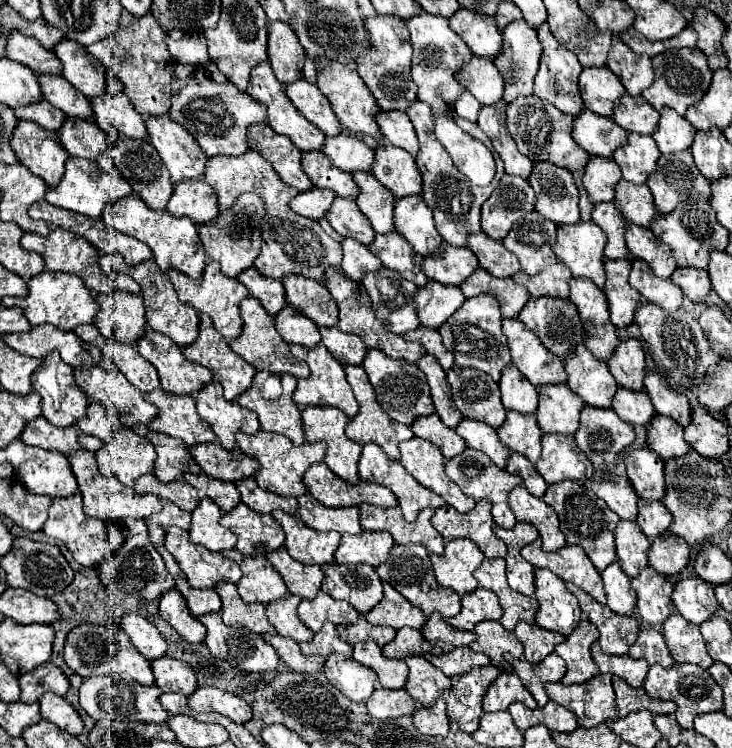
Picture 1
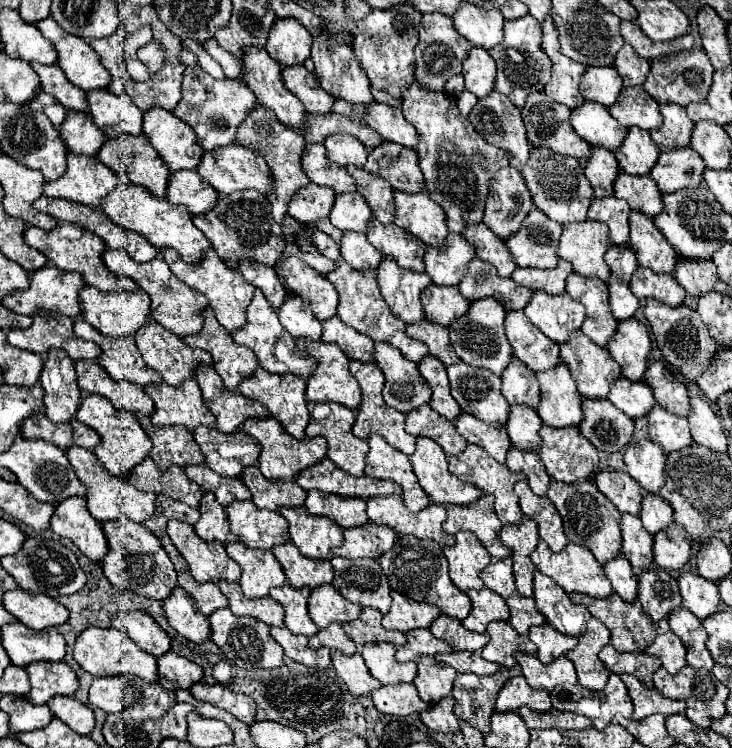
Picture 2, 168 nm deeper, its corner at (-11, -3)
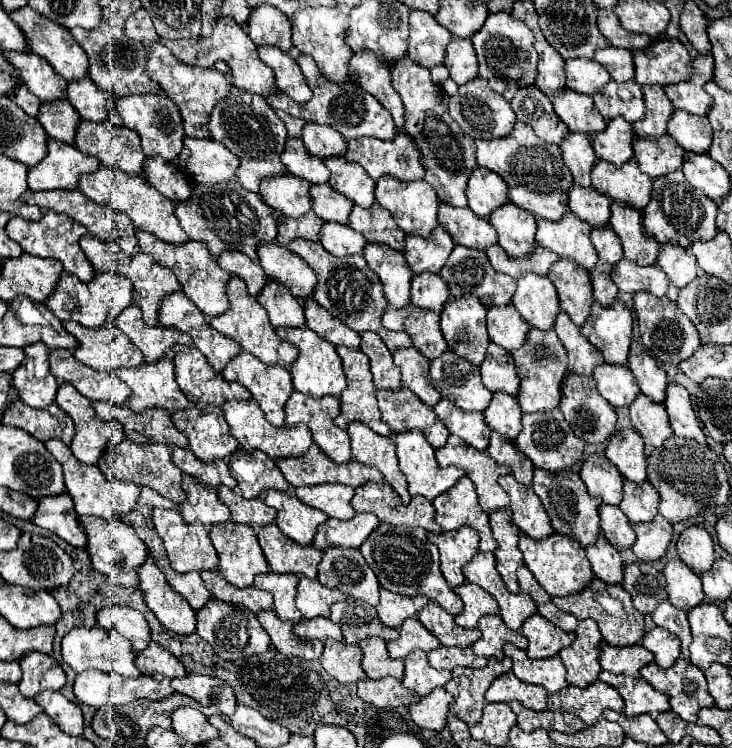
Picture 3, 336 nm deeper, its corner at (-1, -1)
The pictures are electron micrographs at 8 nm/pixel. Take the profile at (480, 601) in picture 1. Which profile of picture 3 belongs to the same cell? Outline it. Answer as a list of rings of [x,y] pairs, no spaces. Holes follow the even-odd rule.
[[[470,582],[454,588],[454,592],[462,598],[464,602],[464,610],[462,614],[458,614],[454,620],[458,626],[462,628],[476,628],[478,620],[482,616],[488,614],[498,614],[498,602],[494,602],[494,598],[490,594],[486,594],[486,590],[482,590],[480,586],[474,586]]]

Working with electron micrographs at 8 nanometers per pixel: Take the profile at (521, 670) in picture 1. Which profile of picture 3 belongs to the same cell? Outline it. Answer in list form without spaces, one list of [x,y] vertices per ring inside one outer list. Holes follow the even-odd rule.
[[[504,646],[504,654],[514,662],[512,672],[518,676],[518,680],[526,684],[544,686],[548,692],[558,692],[568,684],[566,670],[558,654],[544,660],[532,660],[526,656],[524,650],[516,646]]]

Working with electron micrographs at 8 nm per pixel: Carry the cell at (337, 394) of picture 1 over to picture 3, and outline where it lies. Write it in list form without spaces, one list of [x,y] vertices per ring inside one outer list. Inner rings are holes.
[[[306,326],[304,328],[278,328],[276,332],[282,340],[294,344],[300,350],[298,360],[290,368],[294,390],[298,390],[310,398],[324,398],[324,396],[340,398],[340,394],[346,388],[346,374],[342,370],[342,362],[340,362],[336,348]]]

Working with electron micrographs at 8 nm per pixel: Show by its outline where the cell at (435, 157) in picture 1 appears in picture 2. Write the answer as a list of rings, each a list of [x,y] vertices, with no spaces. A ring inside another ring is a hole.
[[[412,82],[408,90],[404,90],[402,100],[402,112],[406,120],[420,136],[416,152],[420,156],[420,168],[424,172],[428,194],[444,208],[448,230],[462,234],[468,224],[482,222],[488,182],[494,172],[508,166],[508,156],[504,150],[494,148],[478,136],[472,124],[468,124],[468,118],[460,114],[454,96],[448,96],[446,92],[424,90],[422,84]]]

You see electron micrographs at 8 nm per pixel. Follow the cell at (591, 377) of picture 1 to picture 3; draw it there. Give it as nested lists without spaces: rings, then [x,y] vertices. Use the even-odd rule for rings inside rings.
[[[564,312],[558,314],[554,330],[568,352],[568,372],[580,376],[592,376],[594,368],[604,362],[598,348],[594,348],[580,332],[580,328],[566,316]]]

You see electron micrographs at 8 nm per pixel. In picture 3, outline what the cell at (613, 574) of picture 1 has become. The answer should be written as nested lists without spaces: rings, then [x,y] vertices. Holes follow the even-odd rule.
[[[602,534],[594,546],[586,548],[586,556],[590,560],[590,566],[592,566],[592,572],[596,578],[604,580],[608,586],[622,584],[624,574],[622,574],[620,554],[614,546],[610,546],[610,542],[606,542],[606,538]]]

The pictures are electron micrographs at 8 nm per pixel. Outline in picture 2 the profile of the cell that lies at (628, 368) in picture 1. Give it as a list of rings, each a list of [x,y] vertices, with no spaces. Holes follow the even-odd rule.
[[[636,318],[622,320],[614,338],[608,342],[608,352],[622,366],[622,376],[626,376],[630,382],[642,380],[650,350],[648,328]]]

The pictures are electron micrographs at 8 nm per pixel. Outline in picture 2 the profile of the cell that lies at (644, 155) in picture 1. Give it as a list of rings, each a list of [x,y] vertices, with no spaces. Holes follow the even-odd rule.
[[[630,128],[620,148],[616,148],[614,154],[622,172],[644,176],[644,174],[650,174],[660,152],[656,144],[652,144],[648,130]]]

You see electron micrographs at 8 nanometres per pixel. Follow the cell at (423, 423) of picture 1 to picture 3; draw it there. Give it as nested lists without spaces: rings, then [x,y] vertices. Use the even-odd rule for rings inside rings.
[[[400,388],[398,392],[378,390],[376,396],[382,420],[394,432],[408,432],[418,428],[434,450],[446,446],[450,432],[446,430],[442,420],[434,414],[434,410],[430,410],[412,390],[408,388]]]

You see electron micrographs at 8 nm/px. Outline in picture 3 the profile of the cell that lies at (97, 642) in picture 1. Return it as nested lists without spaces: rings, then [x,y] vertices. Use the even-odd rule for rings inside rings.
[[[94,626],[90,630],[88,628],[70,630],[62,638],[62,658],[76,672],[84,672],[88,668],[94,668],[94,670],[102,670],[102,672],[118,672],[118,674],[130,676],[130,678],[140,676],[140,670],[134,664],[136,652],[132,650],[130,642],[126,638],[122,638],[118,632],[108,632],[102,626]]]

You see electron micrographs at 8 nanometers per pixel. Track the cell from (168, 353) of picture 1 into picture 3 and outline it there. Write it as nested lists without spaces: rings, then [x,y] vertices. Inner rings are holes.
[[[136,304],[128,306],[116,318],[116,324],[134,342],[134,346],[138,346],[144,352],[146,362],[150,362],[150,364],[160,362],[166,356],[172,356],[174,344],[192,346],[192,338],[188,334],[170,330],[164,326],[158,326],[158,328],[146,326],[146,322],[142,320],[142,312],[138,310]]]

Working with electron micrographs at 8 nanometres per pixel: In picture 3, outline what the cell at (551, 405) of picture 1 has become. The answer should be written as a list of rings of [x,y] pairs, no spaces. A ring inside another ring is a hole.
[[[530,330],[526,346],[522,346],[520,350],[516,350],[514,354],[514,362],[518,368],[518,376],[520,376],[520,390],[518,390],[518,402],[522,412],[550,412],[556,410],[560,406],[560,386],[562,380],[566,376],[566,366],[568,366],[568,356],[566,350],[562,346],[562,342],[558,340],[554,330],[542,332],[542,330]]]

